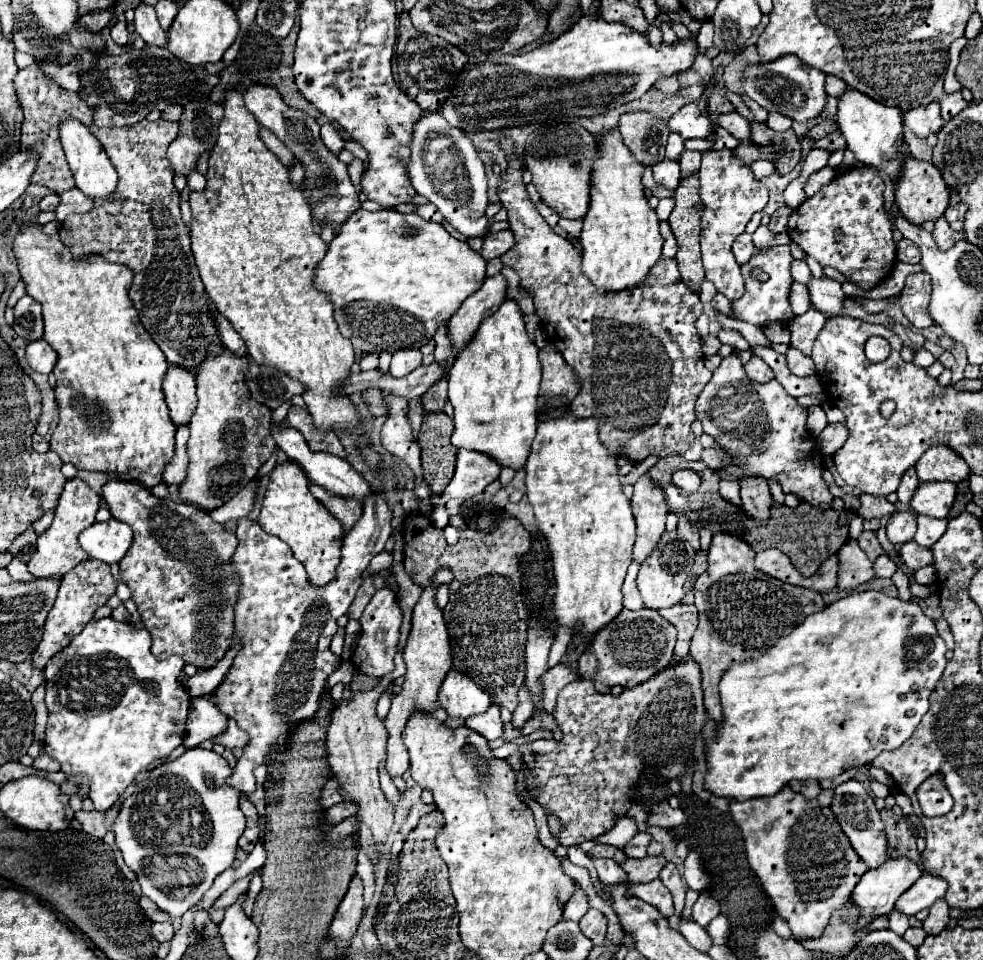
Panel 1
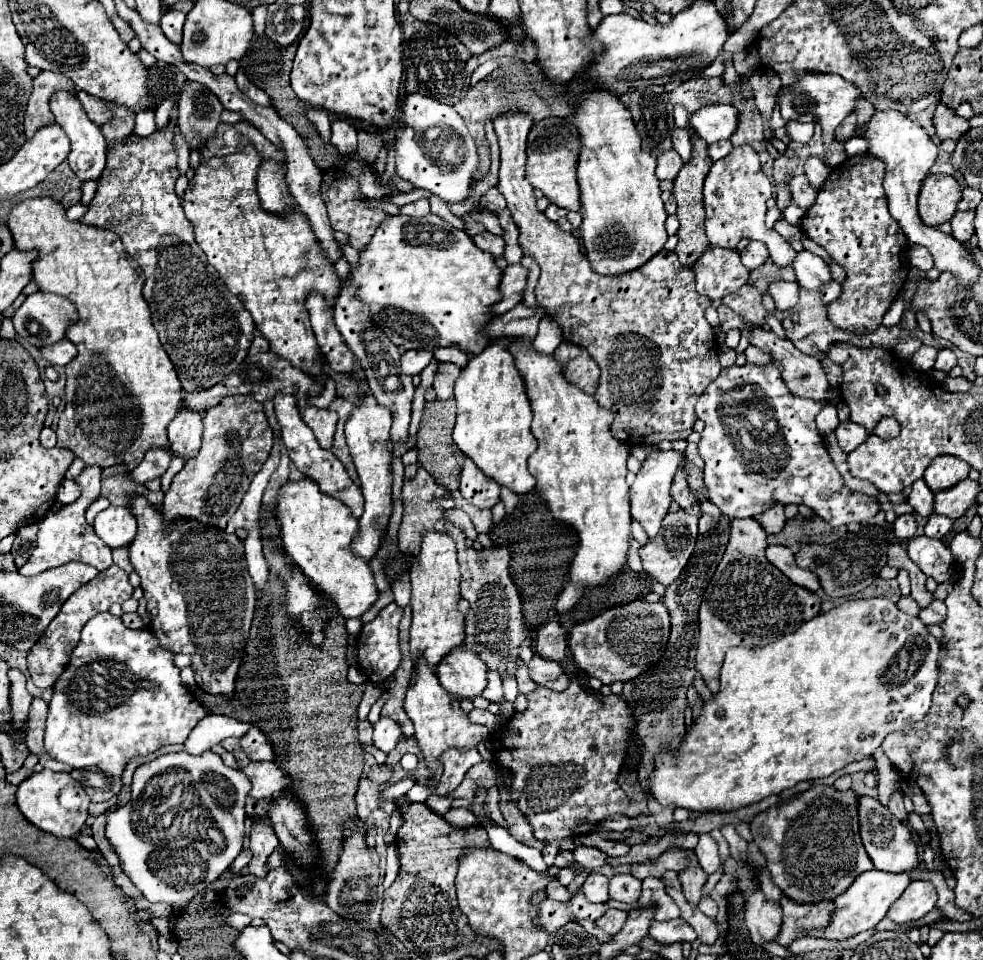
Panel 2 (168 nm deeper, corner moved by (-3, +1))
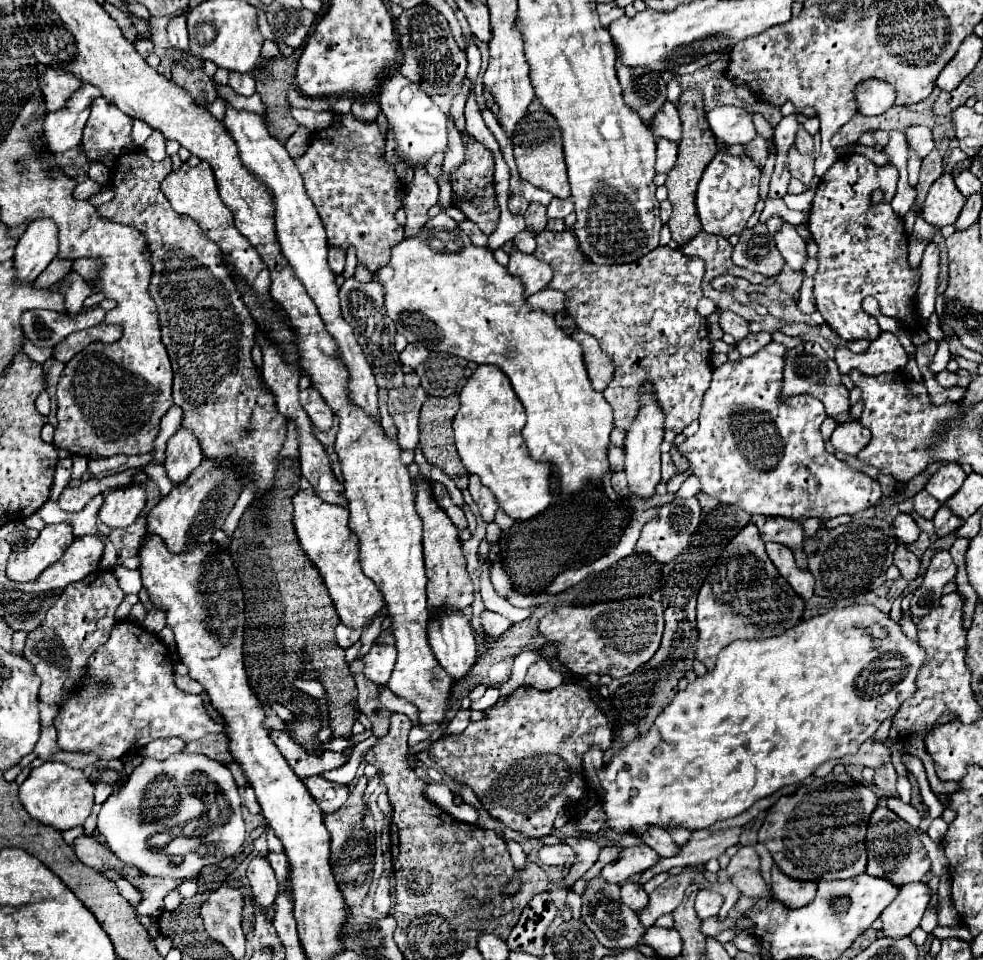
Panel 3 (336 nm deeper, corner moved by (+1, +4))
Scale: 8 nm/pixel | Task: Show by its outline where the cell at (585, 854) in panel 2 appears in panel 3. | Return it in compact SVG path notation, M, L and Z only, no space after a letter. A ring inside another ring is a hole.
M555 844L555 846L543 846L539 850L541 864L549 866L565 866L575 860L575 852L567 844Z

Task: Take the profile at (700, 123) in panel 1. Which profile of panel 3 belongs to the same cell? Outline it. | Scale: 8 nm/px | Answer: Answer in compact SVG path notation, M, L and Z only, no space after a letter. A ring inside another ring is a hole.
M721 106L707 112L707 120L715 138L725 144L743 146L757 136L755 126L753 126L753 116L743 108Z

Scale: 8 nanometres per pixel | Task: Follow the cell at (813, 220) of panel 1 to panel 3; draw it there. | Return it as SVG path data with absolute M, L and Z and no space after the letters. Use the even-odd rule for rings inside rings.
M847 154L847 156L839 158L821 176L821 182L817 186L817 194L815 194L815 200L813 200L813 206L809 212L809 222L807 222L807 228L819 246L819 252L817 252L819 268L815 274L815 290L813 292L815 292L817 310L821 312L825 322L847 342L861 340L861 338L875 340L881 334L877 318L869 316L861 308L861 302L865 296L875 296L881 306L881 314L895 318L899 322L899 326L905 330L911 328L911 334L919 332L923 328L923 326L917 326L917 324L921 324L921 320L919 320L917 302L915 302L921 274L919 274L919 268L909 266L907 232L903 226L905 222L891 208L891 200L897 190L897 180L899 180L899 172L893 164L875 166L863 154ZM875 190L883 190L883 200L879 204L871 202L871 194Z

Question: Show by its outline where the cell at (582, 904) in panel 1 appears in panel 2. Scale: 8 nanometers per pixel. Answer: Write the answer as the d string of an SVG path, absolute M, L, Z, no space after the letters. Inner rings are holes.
M589 873L585 883L581 885L581 891L591 903L603 903L609 899L607 895L607 877L601 873Z

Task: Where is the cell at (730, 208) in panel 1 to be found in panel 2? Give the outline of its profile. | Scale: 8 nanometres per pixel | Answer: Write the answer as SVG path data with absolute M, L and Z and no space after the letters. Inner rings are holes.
M741 145L735 147L729 155L715 161L711 171L705 177L703 187L705 197L705 231L707 239L713 247L723 249L737 249L737 243L745 237L765 241L771 251L775 265L787 267L795 261L797 251L777 233L765 227L765 213L767 213L767 199L773 197L773 185L767 175L761 171L761 163L753 147Z

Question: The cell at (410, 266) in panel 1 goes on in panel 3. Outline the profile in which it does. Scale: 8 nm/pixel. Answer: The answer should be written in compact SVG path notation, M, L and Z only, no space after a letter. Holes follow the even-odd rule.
M441 212L431 218L417 236L397 244L391 252L391 262L379 268L373 278L385 286L387 316L395 320L397 332L403 334L407 342L419 342L435 352L451 352L475 364L491 364L505 372L527 412L523 438L529 452L533 458L551 462L553 468L557 468L563 496L589 492L589 484L601 484L603 474L609 472L607 446L613 430L613 410L603 398L603 392L595 392L591 386L581 344L557 326L551 314L527 306L525 286L495 260L489 248L473 246L457 222Z

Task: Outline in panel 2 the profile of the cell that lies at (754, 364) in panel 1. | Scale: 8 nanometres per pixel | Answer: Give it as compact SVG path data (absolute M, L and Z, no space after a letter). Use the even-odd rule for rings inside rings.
M749 345L749 347L745 349L745 357L747 357L749 363L759 365L759 367L765 367L767 363L771 363L771 357L769 357L765 351L761 351L759 347L755 347L755 345Z

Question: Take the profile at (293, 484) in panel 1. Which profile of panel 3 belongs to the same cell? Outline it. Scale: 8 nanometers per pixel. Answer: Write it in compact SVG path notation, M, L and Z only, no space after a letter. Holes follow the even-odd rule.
M311 488L301 490L293 498L293 506L295 506L295 530L299 536L299 542L305 554L311 558L311 562L321 572L341 622L355 630L367 628L373 622L373 618L381 614L385 602L383 602L381 592L375 588L373 580L367 578L361 570L359 540L355 532L349 528L347 508L327 504Z

